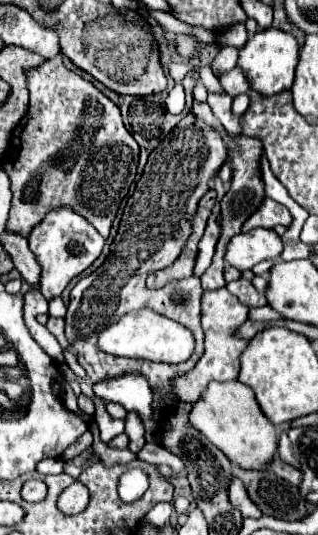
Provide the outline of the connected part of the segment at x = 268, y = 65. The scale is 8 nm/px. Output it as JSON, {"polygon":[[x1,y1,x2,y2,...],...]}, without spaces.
{"polygon":[[270,27,270,29,254,33,246,41,246,45,240,49,238,65,244,69,244,73,250,81,250,87,254,87,262,95,276,95,276,93,282,93,292,87,294,69,298,65,298,51,300,51,300,45,290,33]]}

